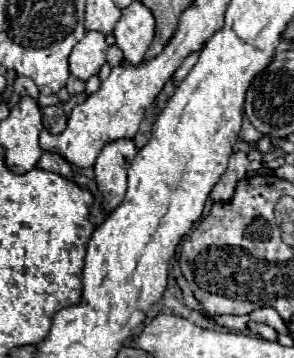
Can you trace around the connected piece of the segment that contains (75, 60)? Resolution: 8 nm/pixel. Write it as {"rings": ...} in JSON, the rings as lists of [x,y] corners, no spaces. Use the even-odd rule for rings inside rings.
{"rings":[[[86,32],[86,36],[72,48],[70,54],[70,74],[88,80],[98,74],[102,64],[106,62],[106,38],[100,32]]]}

